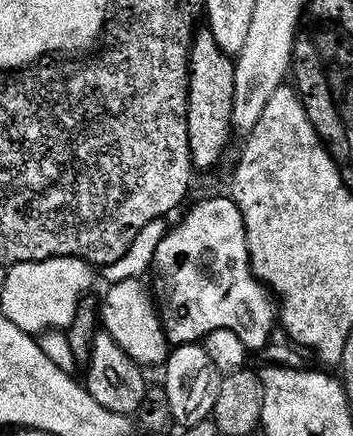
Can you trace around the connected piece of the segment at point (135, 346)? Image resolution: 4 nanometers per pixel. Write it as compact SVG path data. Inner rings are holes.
M139 277L111 283L104 294L104 303L100 306L100 322L104 325L101 326L103 333L109 334L118 344L118 348L126 352L126 356L140 363L141 367L149 368L155 362L166 362L170 343L164 335L153 295L149 287L142 283L144 282Z

